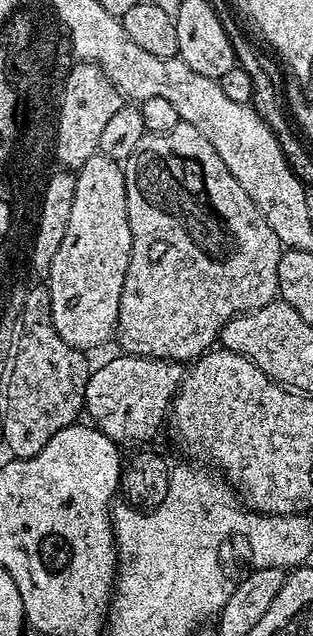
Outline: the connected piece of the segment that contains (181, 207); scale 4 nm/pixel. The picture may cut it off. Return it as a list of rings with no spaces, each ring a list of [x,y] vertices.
[[[179,123],[174,125],[174,129],[166,129],[166,133],[146,133],[142,141],[134,148],[134,153],[125,159],[123,164],[124,180],[126,181],[126,205],[128,206],[128,216],[130,217],[130,237],[132,238],[132,248],[130,249],[130,265],[126,269],[126,281],[122,289],[122,301],[118,305],[118,321],[116,322],[115,338],[120,339],[121,352],[130,355],[141,355],[151,359],[173,359],[175,363],[187,364],[195,361],[209,350],[219,340],[220,330],[236,315],[244,315],[248,311],[257,311],[273,302],[278,295],[278,261],[280,260],[281,246],[274,229],[266,225],[266,217],[250,201],[246,189],[234,181],[234,173],[222,165],[222,157],[194,129],[194,125],[189,123]]]

